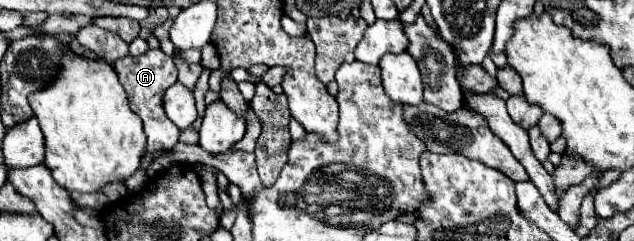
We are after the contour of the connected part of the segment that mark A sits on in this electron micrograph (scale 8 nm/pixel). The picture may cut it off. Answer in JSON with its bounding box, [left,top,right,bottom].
[114,49,180,153]

